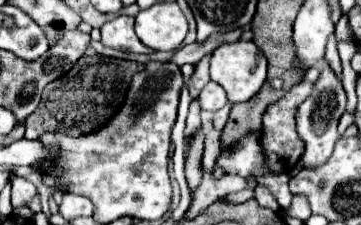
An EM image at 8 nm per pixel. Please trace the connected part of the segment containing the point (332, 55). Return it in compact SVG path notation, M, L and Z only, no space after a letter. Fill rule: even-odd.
M332 34L329 37L326 47L326 56L324 56L326 60L328 60L328 64L332 66L332 70L336 70L336 74L340 76L340 58L338 58L338 50L336 50L336 39L335 35Z

